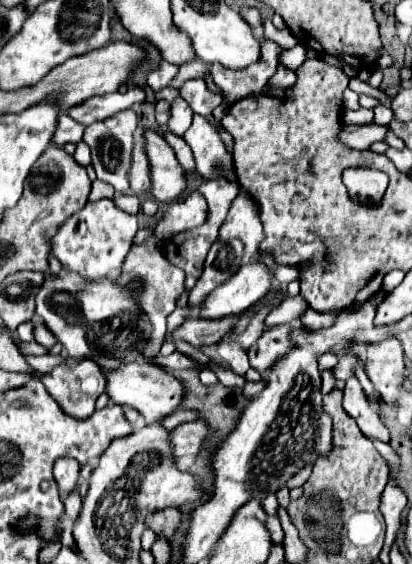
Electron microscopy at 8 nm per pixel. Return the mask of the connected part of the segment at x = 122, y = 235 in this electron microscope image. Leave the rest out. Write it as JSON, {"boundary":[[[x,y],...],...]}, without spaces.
{"boundary":[[[100,199],[86,203],[86,207],[70,217],[52,239],[52,253],[60,259],[62,267],[78,273],[88,281],[98,281],[110,275],[112,269],[120,269],[128,249],[132,247],[132,237],[138,231],[138,219],[120,211],[114,201]]]}

